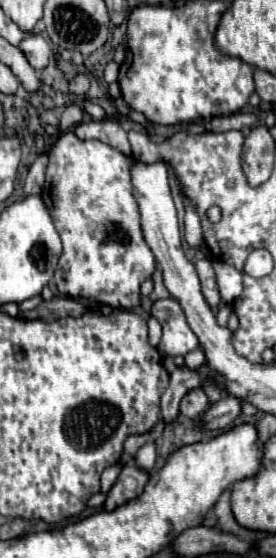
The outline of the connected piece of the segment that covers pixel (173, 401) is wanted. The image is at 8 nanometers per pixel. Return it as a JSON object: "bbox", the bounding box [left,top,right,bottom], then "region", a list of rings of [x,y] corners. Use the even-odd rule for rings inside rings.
{"bbox":[161,367,201,421],"region":[[[177,367],[173,373],[171,373],[171,379],[169,379],[169,385],[161,397],[161,418],[164,421],[173,421],[179,410],[179,401],[183,399],[183,395],[195,387],[199,387],[201,383],[201,377],[197,371],[191,371],[187,367]]]}

